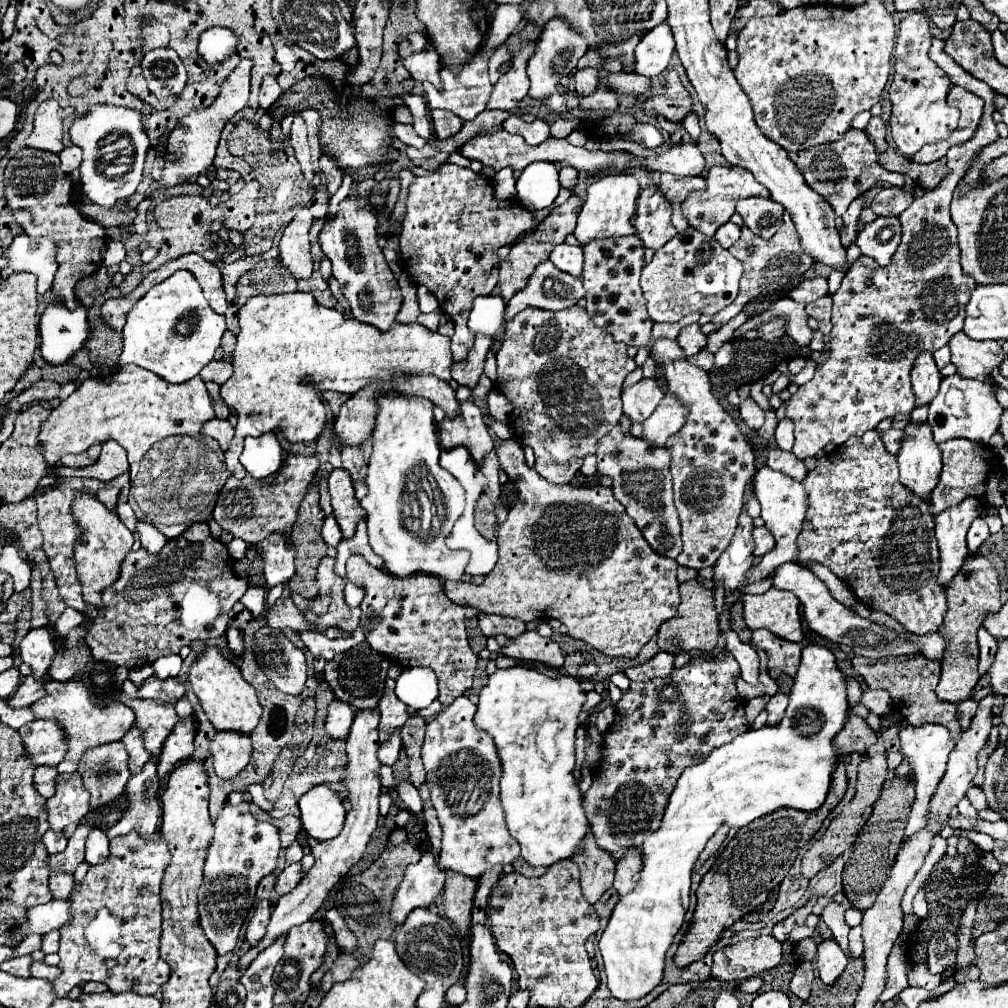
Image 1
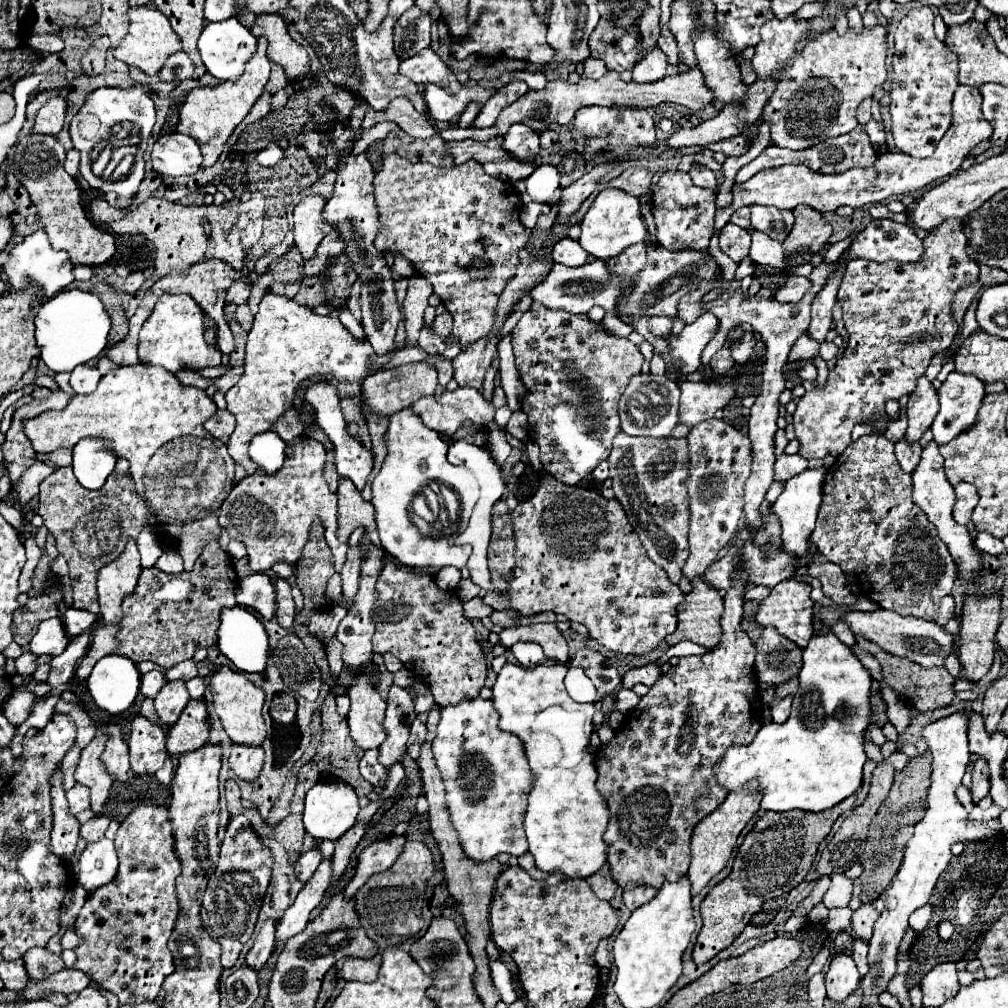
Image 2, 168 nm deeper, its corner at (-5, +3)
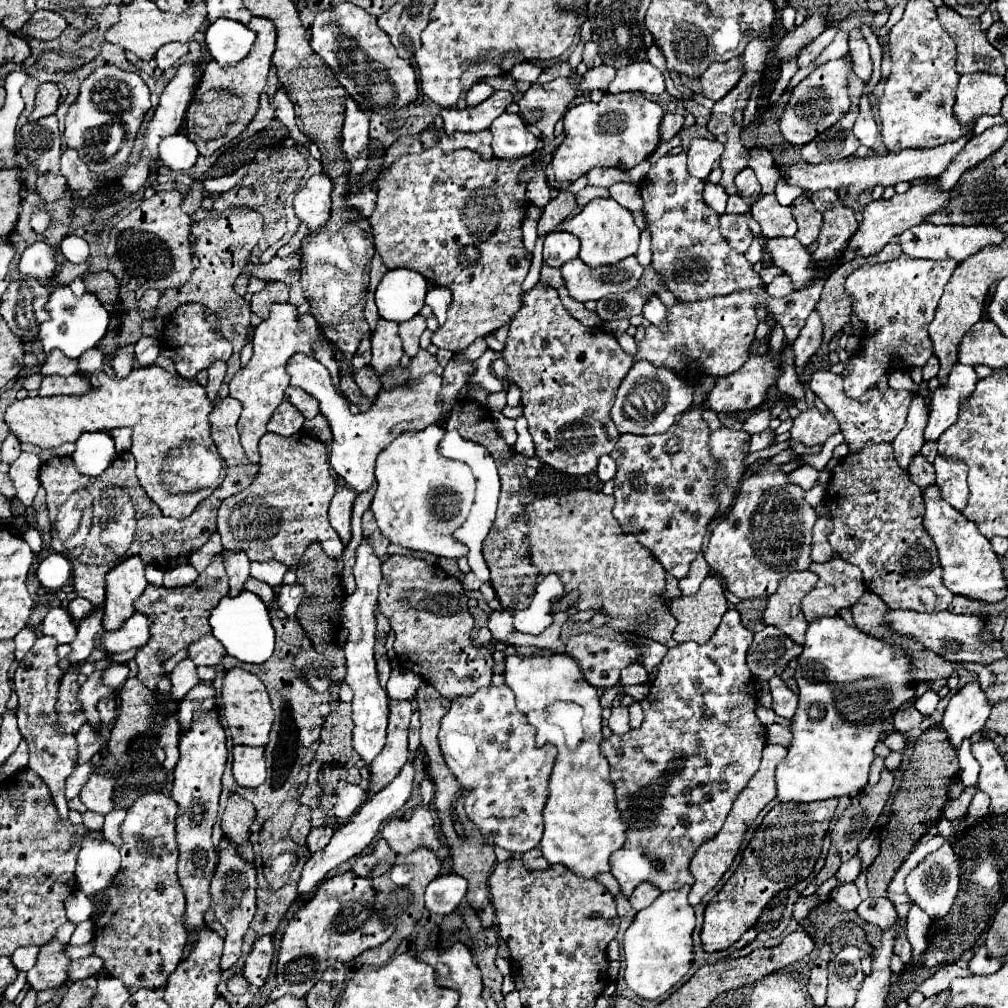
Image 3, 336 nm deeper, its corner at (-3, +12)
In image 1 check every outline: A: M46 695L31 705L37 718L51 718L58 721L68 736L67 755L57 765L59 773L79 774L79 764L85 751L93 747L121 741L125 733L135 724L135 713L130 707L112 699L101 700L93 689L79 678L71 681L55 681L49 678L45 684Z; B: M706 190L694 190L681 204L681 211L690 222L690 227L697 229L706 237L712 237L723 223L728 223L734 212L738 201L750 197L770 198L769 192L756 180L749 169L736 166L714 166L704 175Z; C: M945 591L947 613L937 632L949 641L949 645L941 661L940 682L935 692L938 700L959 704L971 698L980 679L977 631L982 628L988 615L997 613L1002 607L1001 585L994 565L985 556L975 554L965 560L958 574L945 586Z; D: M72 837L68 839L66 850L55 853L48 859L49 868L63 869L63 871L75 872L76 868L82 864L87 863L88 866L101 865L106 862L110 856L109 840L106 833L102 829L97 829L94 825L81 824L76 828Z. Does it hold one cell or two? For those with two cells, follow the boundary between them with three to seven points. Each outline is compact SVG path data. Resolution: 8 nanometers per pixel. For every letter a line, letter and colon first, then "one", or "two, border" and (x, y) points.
A: one
B: one
C: one
D: two, border (94, 827), (86, 837), (84, 861)

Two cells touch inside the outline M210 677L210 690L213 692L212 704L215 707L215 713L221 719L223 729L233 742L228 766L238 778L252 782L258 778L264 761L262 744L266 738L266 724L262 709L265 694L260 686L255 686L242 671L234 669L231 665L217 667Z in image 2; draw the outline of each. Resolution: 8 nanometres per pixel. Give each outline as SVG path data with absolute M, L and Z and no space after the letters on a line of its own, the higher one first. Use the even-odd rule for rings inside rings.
M231 665L217 667L210 677L210 690L213 692L212 704L230 740L234 744L262 746L266 738L266 724L262 713L265 702L263 689L255 686L242 671L234 669Z
M232 744L228 766L243 781L256 780L263 766L264 751L262 746Z

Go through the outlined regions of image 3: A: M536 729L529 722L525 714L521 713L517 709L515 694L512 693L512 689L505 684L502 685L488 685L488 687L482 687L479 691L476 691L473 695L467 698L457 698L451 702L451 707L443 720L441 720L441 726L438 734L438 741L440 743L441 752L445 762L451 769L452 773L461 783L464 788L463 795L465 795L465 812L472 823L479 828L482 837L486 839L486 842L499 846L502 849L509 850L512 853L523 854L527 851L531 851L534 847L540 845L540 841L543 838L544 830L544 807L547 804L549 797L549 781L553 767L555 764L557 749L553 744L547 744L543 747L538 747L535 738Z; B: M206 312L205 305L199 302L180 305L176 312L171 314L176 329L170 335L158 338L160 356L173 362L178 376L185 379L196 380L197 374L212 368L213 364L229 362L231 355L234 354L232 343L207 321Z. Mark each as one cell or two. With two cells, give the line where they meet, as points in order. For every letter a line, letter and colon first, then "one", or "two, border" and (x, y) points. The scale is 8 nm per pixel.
A: one
B: one

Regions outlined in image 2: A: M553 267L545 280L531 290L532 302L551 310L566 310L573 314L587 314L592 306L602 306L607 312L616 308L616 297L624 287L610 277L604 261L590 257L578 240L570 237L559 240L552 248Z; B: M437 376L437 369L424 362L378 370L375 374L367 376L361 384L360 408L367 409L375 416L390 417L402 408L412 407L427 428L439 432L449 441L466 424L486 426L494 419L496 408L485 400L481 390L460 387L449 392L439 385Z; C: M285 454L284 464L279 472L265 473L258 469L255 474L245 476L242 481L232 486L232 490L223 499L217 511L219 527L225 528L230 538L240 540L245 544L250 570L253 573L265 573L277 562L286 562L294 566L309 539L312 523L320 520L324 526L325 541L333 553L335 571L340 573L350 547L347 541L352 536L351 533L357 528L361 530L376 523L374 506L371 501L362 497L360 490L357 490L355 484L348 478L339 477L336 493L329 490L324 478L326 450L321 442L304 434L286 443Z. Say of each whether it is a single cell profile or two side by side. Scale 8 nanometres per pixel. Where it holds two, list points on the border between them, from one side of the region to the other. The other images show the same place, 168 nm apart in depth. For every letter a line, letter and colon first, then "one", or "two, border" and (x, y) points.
A: two, border (591, 258), (584, 264), (577, 266), (554, 263)
B: two, border (444, 388), (437, 396), (421, 397), (412, 406)
C: two, border (336, 492), (336, 536), (346, 543)

